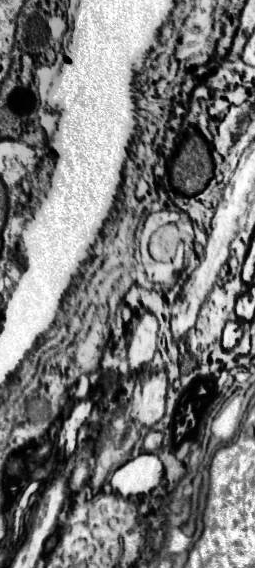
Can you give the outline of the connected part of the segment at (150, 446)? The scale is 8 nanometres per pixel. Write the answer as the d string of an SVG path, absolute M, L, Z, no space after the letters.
M149 430L145 440L143 440L143 452L157 452L161 448L161 442L163 442L163 434L161 432L155 432L155 430Z

